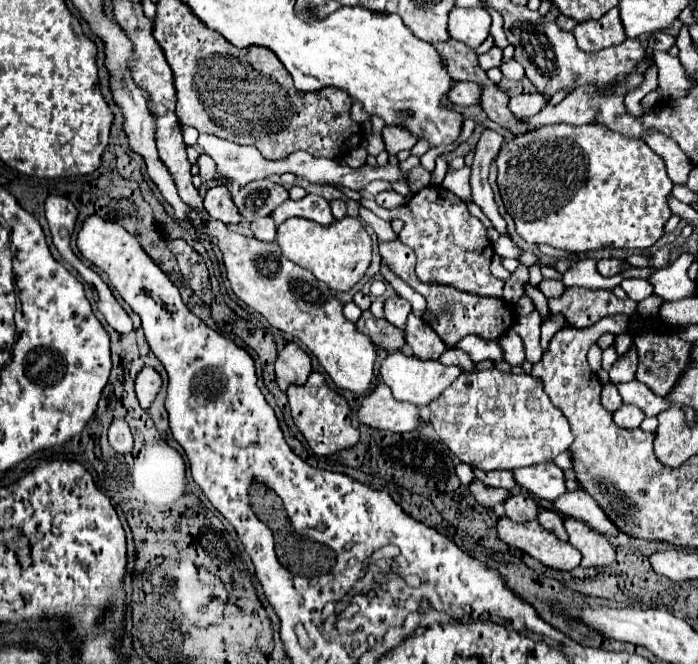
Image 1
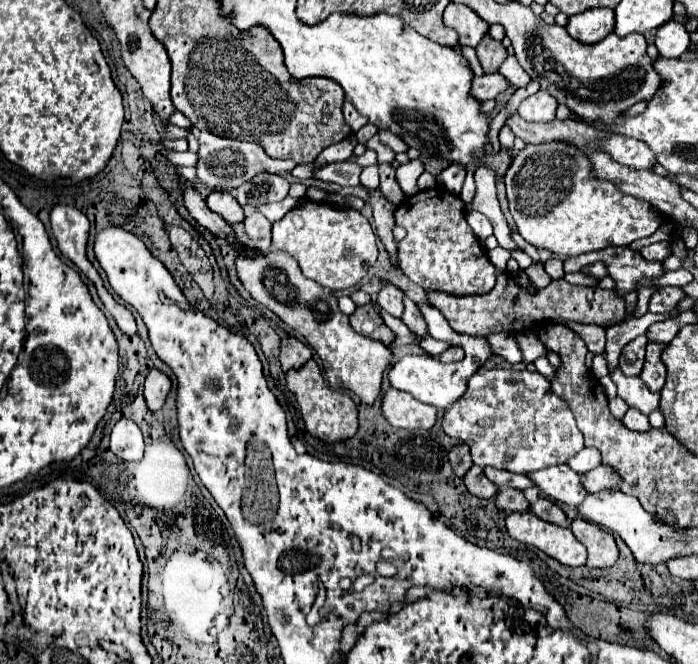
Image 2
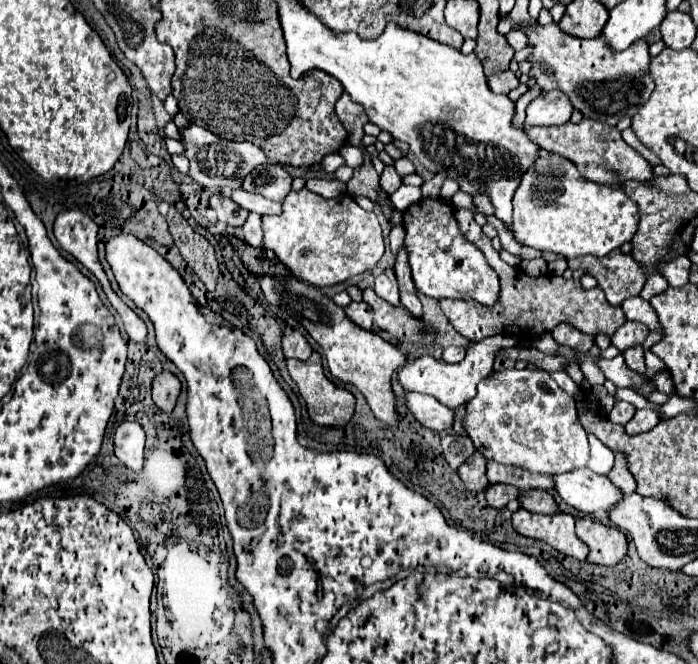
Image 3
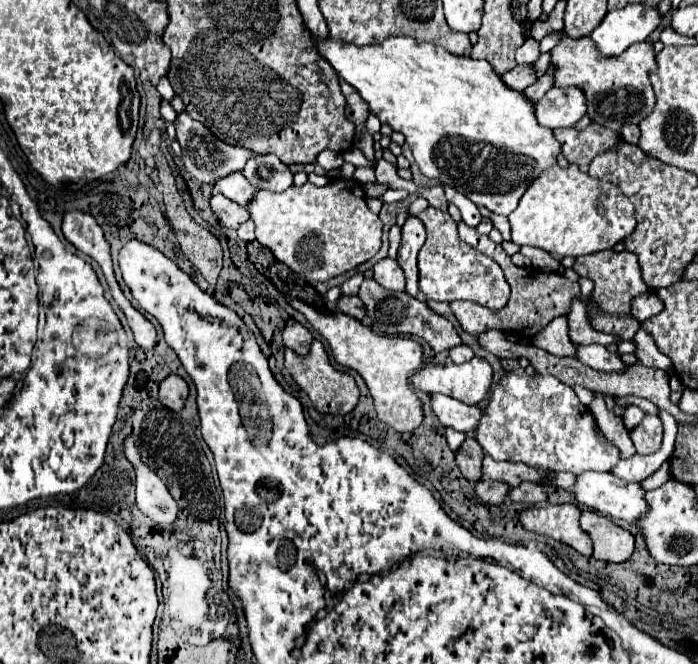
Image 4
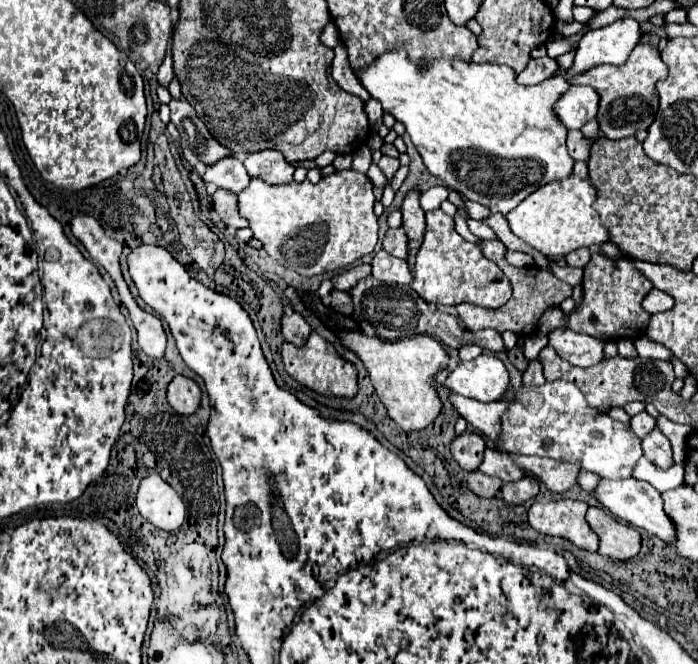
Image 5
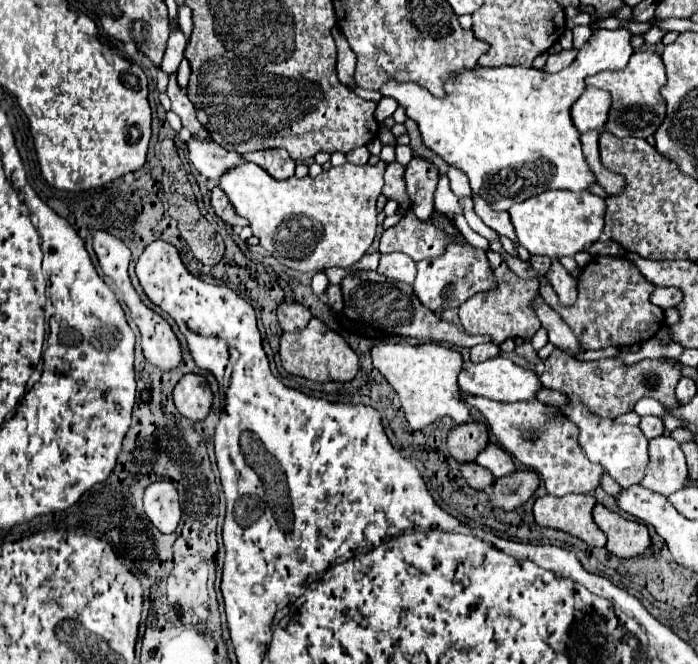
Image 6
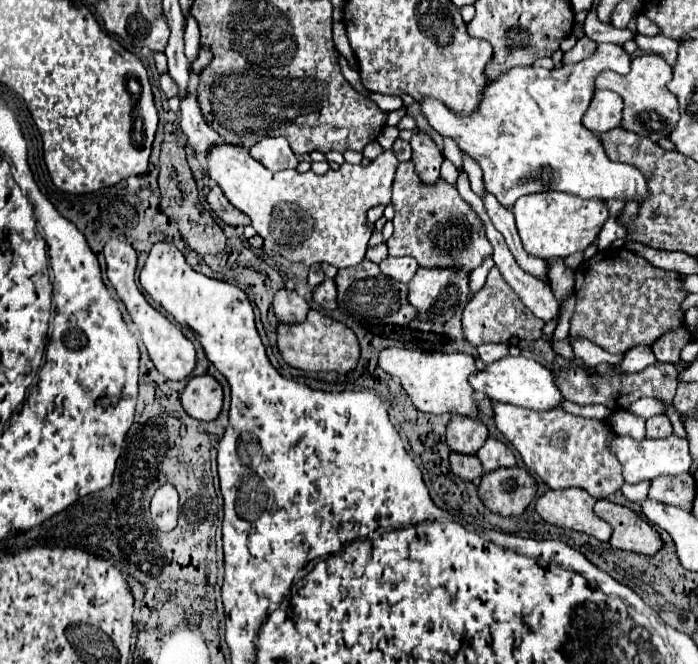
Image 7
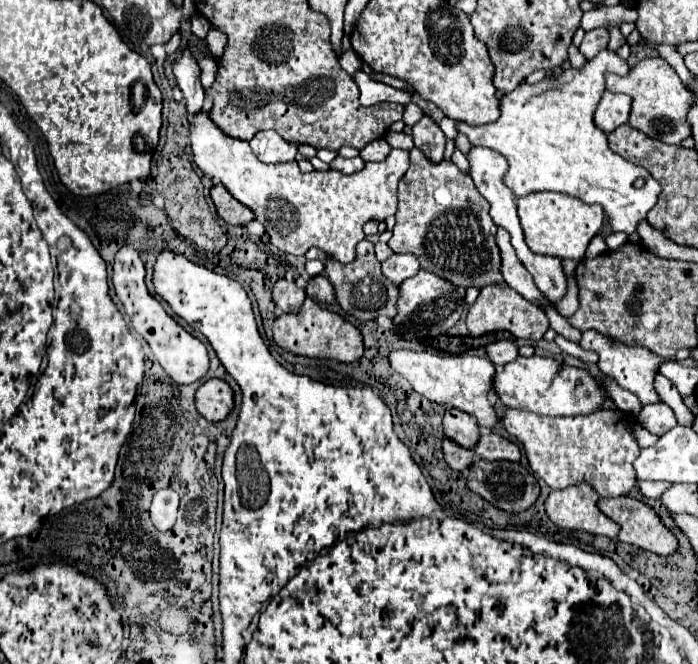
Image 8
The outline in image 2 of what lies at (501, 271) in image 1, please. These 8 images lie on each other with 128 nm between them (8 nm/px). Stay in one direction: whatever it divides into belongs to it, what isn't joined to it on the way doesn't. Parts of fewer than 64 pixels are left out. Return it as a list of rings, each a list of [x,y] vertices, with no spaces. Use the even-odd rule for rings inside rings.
[[[497,246],[496,248],[489,250],[487,254],[490,262],[494,265],[496,270],[506,270],[507,261],[511,258],[510,252],[504,250],[504,248],[500,246]]]

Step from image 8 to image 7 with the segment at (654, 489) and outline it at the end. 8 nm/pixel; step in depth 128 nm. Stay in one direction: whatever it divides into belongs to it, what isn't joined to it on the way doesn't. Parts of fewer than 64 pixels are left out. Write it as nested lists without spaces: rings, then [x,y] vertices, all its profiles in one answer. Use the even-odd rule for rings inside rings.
[[[640,482],[640,484],[624,484],[622,494],[632,500],[632,502],[640,502],[644,500],[644,496],[648,496],[648,482]]]

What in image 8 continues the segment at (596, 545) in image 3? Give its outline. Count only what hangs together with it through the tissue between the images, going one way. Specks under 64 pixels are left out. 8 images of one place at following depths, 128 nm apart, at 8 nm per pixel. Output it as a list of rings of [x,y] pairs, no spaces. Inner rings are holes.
[[[628,496],[600,498],[598,508],[620,526],[620,532],[616,536],[620,542],[638,546],[642,550],[648,550],[648,552],[654,552],[654,554],[660,554],[660,556],[668,556],[678,548],[678,542],[676,542],[674,534],[664,528],[664,524],[656,516],[656,512],[652,508],[648,508],[644,502],[636,502],[634,498],[628,498]]]

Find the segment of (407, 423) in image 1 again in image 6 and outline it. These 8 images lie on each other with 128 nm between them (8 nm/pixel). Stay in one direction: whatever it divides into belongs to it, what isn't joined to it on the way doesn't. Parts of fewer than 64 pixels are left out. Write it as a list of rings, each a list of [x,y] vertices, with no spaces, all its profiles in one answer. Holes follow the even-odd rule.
[[[468,396],[468,398],[464,398],[464,402],[482,414],[484,422],[488,424],[488,428],[494,434],[500,448],[504,448],[508,454],[518,458],[526,468],[534,470],[538,476],[544,478],[548,494],[558,496],[558,498],[572,494],[572,492],[586,494],[598,486],[604,470],[598,464],[592,464],[580,452],[580,446],[576,444],[578,428],[572,426],[570,420],[564,420],[564,416],[560,416],[558,412],[550,412],[550,406],[546,406],[534,398],[524,400],[524,402],[504,404],[504,402],[492,402],[492,400],[480,398],[480,396]],[[524,428],[538,430],[540,438],[534,442],[524,440],[522,438]]]

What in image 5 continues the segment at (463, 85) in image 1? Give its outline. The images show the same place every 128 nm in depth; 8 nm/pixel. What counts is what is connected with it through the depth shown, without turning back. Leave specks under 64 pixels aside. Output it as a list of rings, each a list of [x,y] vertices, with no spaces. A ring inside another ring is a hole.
[[[548,56],[538,58],[538,60],[530,60],[528,66],[516,76],[516,82],[518,82],[518,84],[524,84],[524,86],[540,84],[540,82],[546,80],[556,68],[558,68],[556,60],[552,60],[552,58],[548,58]]]

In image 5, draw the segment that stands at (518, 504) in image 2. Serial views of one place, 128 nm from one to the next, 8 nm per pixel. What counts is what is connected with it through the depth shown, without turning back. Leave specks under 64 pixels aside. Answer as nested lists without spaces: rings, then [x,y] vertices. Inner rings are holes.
[[[476,470],[476,472],[468,474],[468,488],[482,498],[494,498],[494,496],[498,496],[498,492],[502,488],[502,480],[490,478],[490,476],[482,474],[480,470]]]

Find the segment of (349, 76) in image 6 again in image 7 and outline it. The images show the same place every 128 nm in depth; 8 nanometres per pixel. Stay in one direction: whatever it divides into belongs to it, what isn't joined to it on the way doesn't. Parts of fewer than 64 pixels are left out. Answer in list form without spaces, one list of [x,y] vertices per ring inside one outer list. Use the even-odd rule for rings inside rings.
[[[336,22],[336,24],[334,24],[332,36],[334,36],[334,46],[336,46],[336,50],[338,50],[338,52],[348,60],[350,68],[352,68],[352,70],[356,70],[358,62],[356,62],[356,56],[354,56],[354,52],[352,52],[352,48],[350,48],[350,44],[348,44],[348,38],[346,38],[344,24],[342,24],[342,22]]]

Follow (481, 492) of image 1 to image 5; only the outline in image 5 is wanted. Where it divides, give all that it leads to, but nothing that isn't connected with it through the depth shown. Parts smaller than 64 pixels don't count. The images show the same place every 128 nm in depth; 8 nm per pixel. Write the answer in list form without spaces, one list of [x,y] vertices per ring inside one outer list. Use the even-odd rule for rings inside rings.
[[[466,432],[458,438],[454,438],[450,450],[452,450],[454,460],[460,464],[460,468],[466,472],[472,472],[472,470],[478,470],[486,444],[484,444],[482,436],[478,436],[476,432]]]

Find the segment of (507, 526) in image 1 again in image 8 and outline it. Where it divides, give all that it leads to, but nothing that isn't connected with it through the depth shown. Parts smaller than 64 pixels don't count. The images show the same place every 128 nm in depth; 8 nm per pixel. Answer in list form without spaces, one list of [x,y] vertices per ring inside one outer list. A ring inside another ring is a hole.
[[[582,482],[566,490],[552,490],[544,502],[544,508],[548,518],[560,528],[614,538],[620,532],[620,526],[616,526],[606,514],[602,514],[596,502],[596,490],[590,484]]]

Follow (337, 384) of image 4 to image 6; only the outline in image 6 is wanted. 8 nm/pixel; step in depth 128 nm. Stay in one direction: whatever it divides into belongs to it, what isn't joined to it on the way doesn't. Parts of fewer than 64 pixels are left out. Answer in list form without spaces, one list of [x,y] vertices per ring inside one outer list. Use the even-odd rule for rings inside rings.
[[[312,318],[308,326],[300,332],[282,334],[280,338],[280,358],[288,374],[302,376],[314,382],[350,382],[358,372],[358,356],[346,344],[346,340],[324,326],[320,320]]]

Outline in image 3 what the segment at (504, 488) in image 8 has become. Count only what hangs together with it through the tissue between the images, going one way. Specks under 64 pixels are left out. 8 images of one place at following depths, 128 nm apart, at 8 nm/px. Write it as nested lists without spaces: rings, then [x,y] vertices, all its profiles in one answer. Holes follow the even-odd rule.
[[[526,490],[526,492],[520,494],[518,502],[528,512],[536,512],[536,514],[558,514],[558,506],[556,506],[554,498],[546,490]]]

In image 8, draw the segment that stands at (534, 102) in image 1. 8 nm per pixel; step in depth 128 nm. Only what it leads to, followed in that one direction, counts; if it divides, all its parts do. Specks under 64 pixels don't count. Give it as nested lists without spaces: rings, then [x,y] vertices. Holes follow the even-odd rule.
[[[604,92],[602,100],[598,102],[598,108],[594,112],[596,126],[604,134],[610,134],[618,126],[626,124],[628,122],[628,108],[630,108],[630,104],[632,104],[632,100],[628,100],[628,96],[624,96],[624,94]]]

